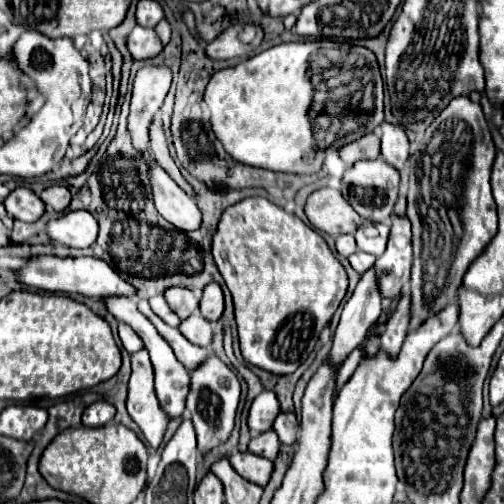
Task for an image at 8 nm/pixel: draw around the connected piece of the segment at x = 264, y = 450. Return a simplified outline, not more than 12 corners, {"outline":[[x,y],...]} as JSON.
{"outline":[[273,430],[255,436],[249,450],[257,456],[275,460],[279,438]]}

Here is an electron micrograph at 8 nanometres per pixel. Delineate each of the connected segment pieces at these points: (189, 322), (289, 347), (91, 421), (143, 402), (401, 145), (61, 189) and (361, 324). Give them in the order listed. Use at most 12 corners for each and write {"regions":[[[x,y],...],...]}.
{"regions":[[[199,312],[183,320],[181,332],[191,344],[207,348],[213,328]],[[271,200],[221,214],[213,258],[243,358],[295,372],[349,284]],[[101,400],[83,412],[85,426],[105,426],[115,406]],[[147,350],[131,356],[127,410],[157,450],[169,418],[153,390]],[[383,122],[381,158],[403,170],[409,140],[401,126]],[[49,186],[41,200],[55,212],[63,212],[71,202],[65,186]],[[375,272],[361,276],[335,330],[339,368],[381,314]]]}

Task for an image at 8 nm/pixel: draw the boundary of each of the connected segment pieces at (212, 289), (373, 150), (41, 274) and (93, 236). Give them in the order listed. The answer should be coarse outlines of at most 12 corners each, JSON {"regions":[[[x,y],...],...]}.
{"regions":[[[217,282],[203,290],[201,314],[217,322],[223,314],[223,290]],[[375,134],[343,146],[339,156],[347,168],[359,160],[379,158]],[[31,258],[23,284],[87,298],[135,298],[105,260]],[[87,210],[63,214],[47,224],[51,242],[89,248],[97,220]]]}

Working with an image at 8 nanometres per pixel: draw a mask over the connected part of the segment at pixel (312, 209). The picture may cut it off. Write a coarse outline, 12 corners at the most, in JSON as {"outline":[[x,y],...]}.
{"outline":[[321,188],[305,214],[333,238],[353,234],[361,216],[341,190]]}

